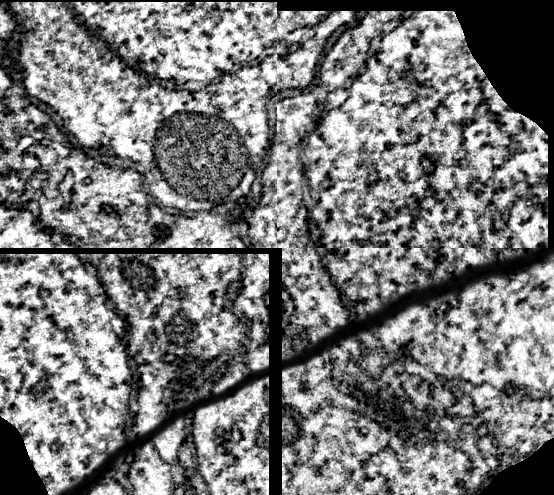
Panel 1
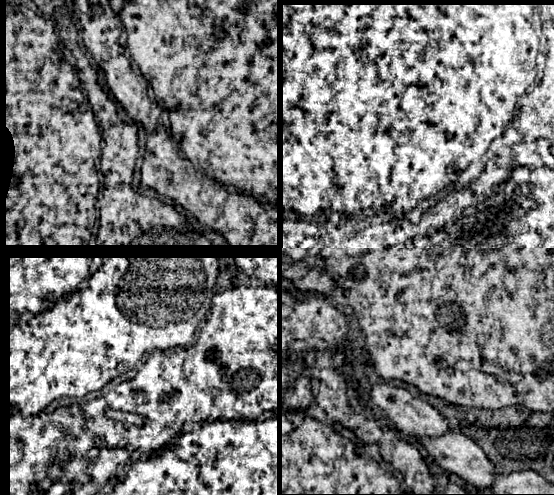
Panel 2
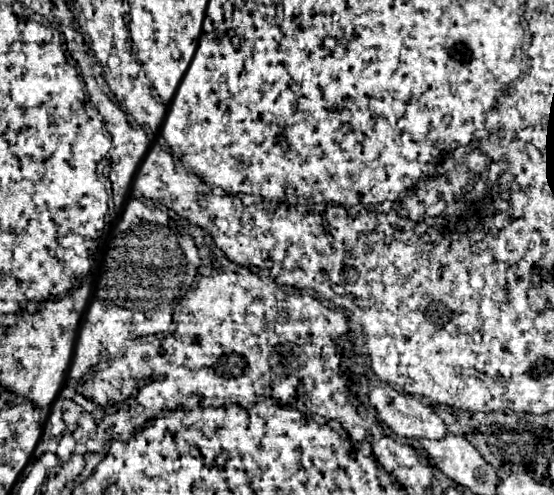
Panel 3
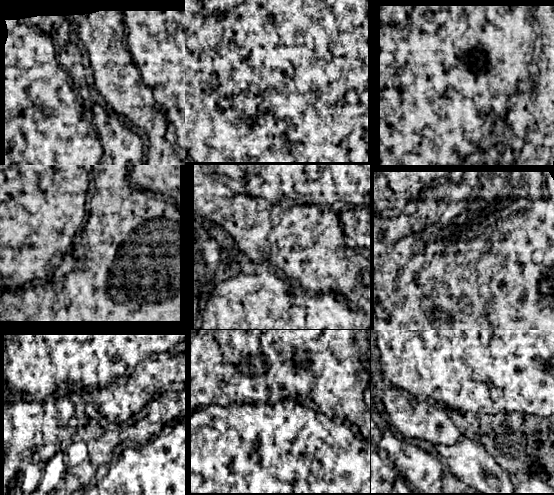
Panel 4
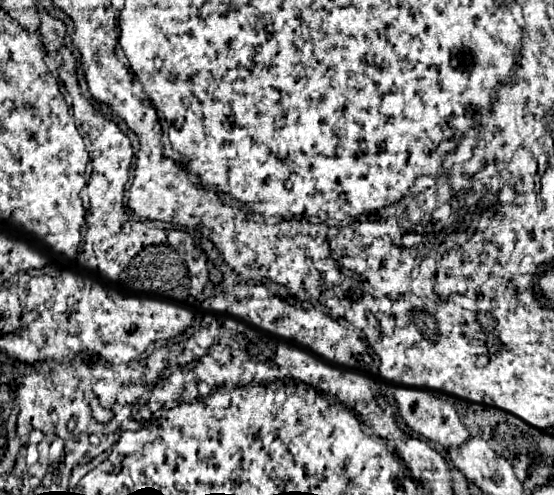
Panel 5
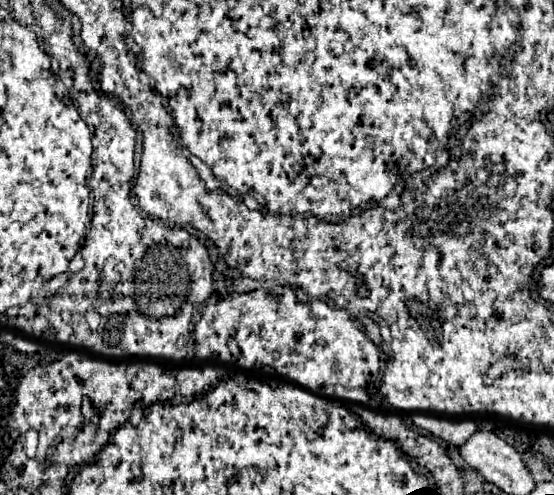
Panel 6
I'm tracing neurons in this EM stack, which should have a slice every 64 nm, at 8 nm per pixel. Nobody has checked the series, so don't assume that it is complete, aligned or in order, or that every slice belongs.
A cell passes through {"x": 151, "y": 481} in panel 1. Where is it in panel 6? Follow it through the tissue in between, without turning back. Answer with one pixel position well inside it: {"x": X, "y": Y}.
{"x": 499, "y": 463}

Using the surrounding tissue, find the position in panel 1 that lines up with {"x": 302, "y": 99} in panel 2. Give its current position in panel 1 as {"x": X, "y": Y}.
{"x": 423, "y": 220}

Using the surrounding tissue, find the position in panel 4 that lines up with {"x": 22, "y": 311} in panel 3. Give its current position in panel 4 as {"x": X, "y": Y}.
{"x": 5, "y": 296}

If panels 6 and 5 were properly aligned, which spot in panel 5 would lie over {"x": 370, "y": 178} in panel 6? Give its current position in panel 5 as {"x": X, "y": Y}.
{"x": 366, "y": 183}

